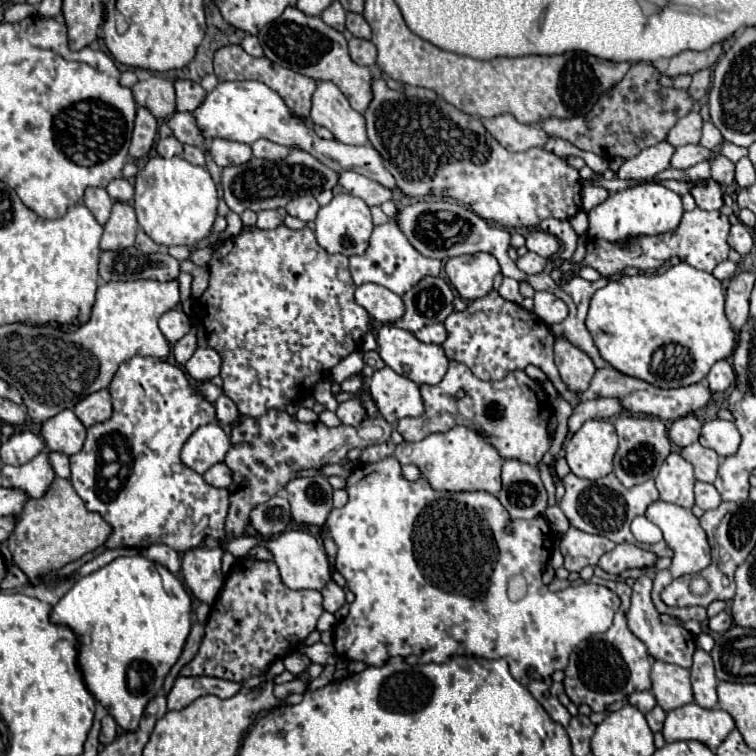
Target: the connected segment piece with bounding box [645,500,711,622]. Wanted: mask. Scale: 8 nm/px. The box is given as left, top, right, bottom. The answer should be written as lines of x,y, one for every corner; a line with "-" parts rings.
657,500
653,502
647,510
645,510
645,518
651,520
653,524
657,524
663,532
663,540
667,542
667,546
673,550
673,562
667,570
659,570
653,578
653,604
659,612
665,612
665,614
671,614
671,616
677,616
681,618
683,622
687,620
697,620
697,622
705,622
707,620
707,610
705,608
671,608
667,604
663,604
661,600
661,590
673,582
675,578
683,576
683,574
693,574
693,572
701,572
703,568
707,568
711,564
711,548
709,548
709,542
707,542
707,536
705,536
705,530
701,528
699,520
693,516
691,510
685,510
685,508
679,508
677,504
669,504
669,502
663,502
663,500

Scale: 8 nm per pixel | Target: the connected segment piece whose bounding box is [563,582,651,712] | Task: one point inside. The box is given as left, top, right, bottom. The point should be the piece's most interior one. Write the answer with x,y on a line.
606,668

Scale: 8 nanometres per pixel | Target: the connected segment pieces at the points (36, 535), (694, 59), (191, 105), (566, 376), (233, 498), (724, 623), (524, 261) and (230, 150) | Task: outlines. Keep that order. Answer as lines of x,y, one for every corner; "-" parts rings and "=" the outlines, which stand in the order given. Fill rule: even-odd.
59,476
41,498
31,498
17,518
19,522
7,544
13,554
13,562
29,576
29,580
37,578
39,574
57,572
65,564
79,560
83,554
103,546
113,532
101,514
85,508
85,502
73,490
71,482
=
715,44
711,46
709,50
703,50
703,52
695,52
695,50
685,50
673,58
669,58
669,66
665,70
667,76
675,78
679,74
695,74
703,68
711,68
717,58
721,56
723,52
723,46
721,44
=
177,78
173,82
175,86
175,94
177,94
177,110
183,112
193,112
197,106
199,106
199,100
203,100
203,96
207,94
197,82
191,82
191,80
181,80
=
555,336
553,350
555,350
555,364
567,388
577,390
577,392
587,390
587,384
591,382
591,376
595,374
593,360
581,348
573,346
563,336
=
271,408
259,418
241,416
231,430
231,448
225,456
225,464
233,474
229,492
229,512
225,518
227,536
243,536
249,526
249,514
255,506
267,502
279,494
287,482
291,482
299,470
317,470
325,464
343,462
351,448
365,448
369,442
357,436
357,428
339,424
335,428
323,422
299,422
285,410
=
719,612
717,616
709,618
709,630
711,632
725,632
727,628
731,628
731,624
733,624
733,620
727,612
=
527,252
525,256
521,256
521,258
517,260
517,268
519,268
521,272
529,274
529,276
543,272
543,270
545,270
545,264
547,264
547,260
545,260
543,256
535,254
535,252
=
211,140
209,152
217,166
233,166
233,164
245,164
253,154
249,144
235,144
233,140

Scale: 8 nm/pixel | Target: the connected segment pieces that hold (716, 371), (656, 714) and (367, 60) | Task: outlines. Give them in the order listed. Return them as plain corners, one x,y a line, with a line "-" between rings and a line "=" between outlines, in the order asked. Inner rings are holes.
719,360
711,366
709,374
707,374
707,382
709,382
709,388
713,392
723,392
727,390
733,382
735,382
735,370
731,366
729,360
=
655,706
651,712
647,712
645,720
647,720
647,724
649,724
649,728
651,728
653,732
661,732
661,728
663,728
663,720
665,720
665,712
663,712
663,708
661,708
661,706
=
351,38
349,40
349,56
359,66
373,66
375,58
377,58
377,50
375,50
373,42
369,42
369,40

